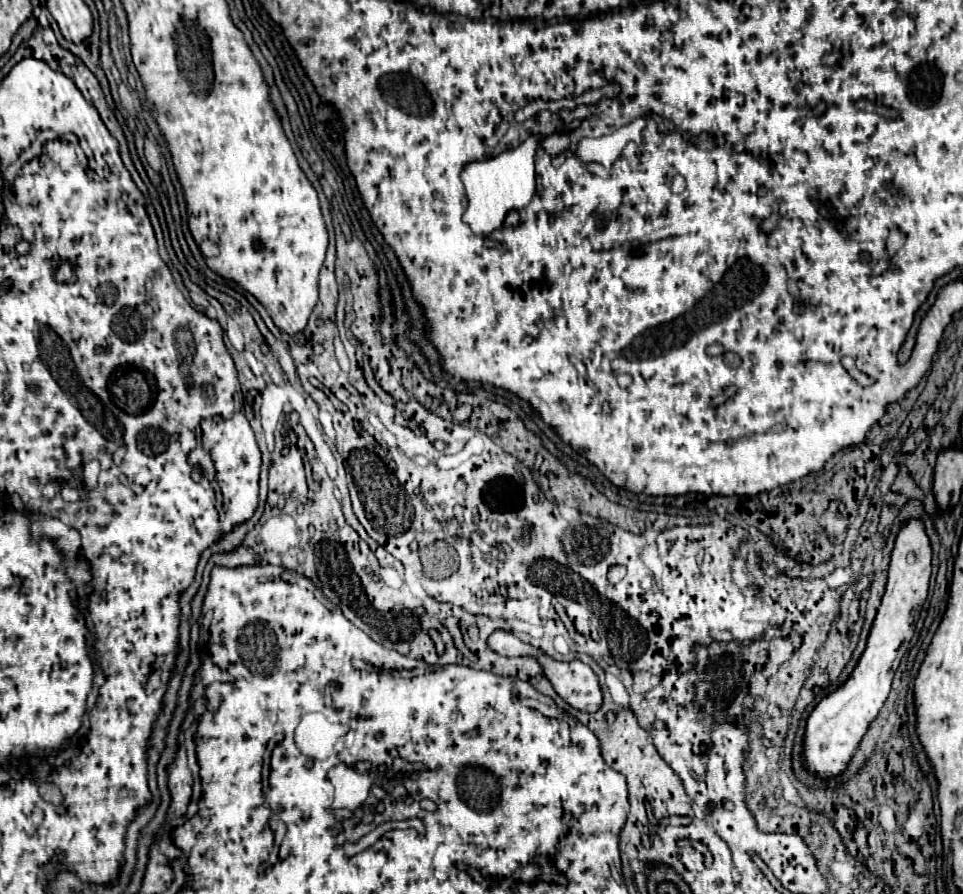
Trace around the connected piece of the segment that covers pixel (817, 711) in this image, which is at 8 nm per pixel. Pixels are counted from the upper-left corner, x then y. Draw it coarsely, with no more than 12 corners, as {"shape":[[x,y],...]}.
{"shape":[[911,519],[847,681],[807,717],[805,769],[847,769],[889,695],[931,575]]}

